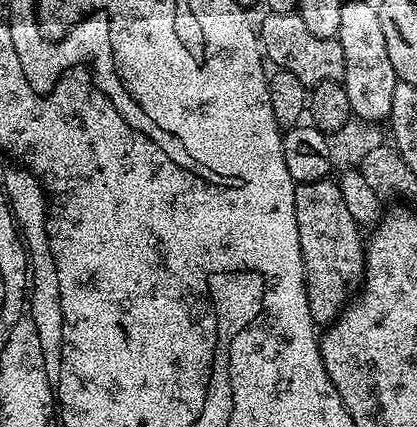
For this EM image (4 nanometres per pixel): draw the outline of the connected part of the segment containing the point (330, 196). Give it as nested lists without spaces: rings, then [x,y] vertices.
[[[327,177],[299,183],[294,189],[296,233],[300,233],[300,253],[306,270],[308,309],[315,324],[329,325],[359,290],[366,273],[366,249],[360,225],[344,205],[344,193]]]

